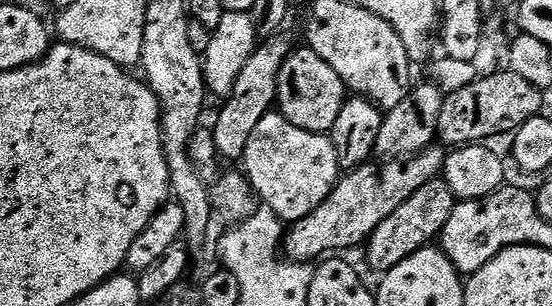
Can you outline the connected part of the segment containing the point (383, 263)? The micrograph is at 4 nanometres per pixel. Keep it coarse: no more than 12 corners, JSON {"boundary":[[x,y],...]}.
{"boundary":[[445,178],[407,197],[363,252],[390,271],[430,246],[451,221]]}

